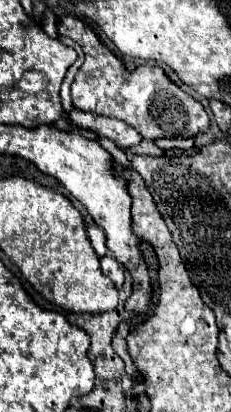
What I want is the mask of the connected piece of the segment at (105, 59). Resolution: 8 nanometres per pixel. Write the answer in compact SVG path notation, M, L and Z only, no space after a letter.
M62 16L58 22L58 32L62 36L68 36L76 40L82 50L84 50L84 64L80 66L74 82L72 82L72 104L80 110L102 114L102 116L112 116L120 118L132 128L136 128L144 138L148 140L158 140L158 138L194 138L200 132L206 132L210 128L210 118L202 104L194 100L190 94L186 94L182 88L178 88L158 66L138 66L134 72L128 72L124 64L98 40L98 36L76 16Z

